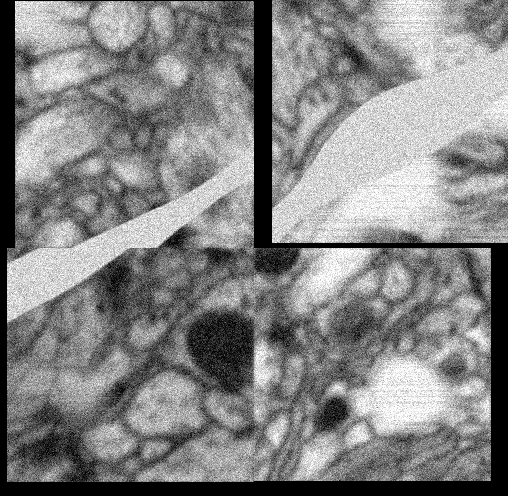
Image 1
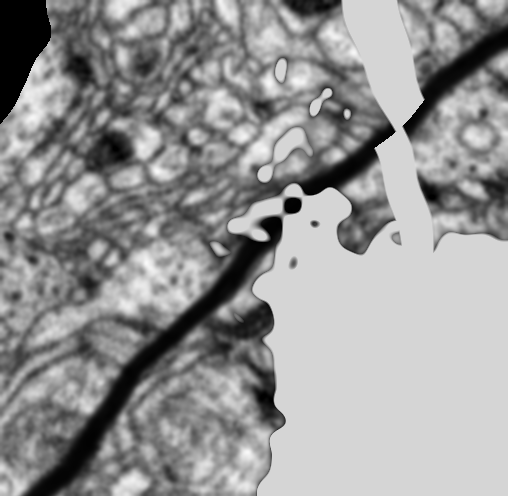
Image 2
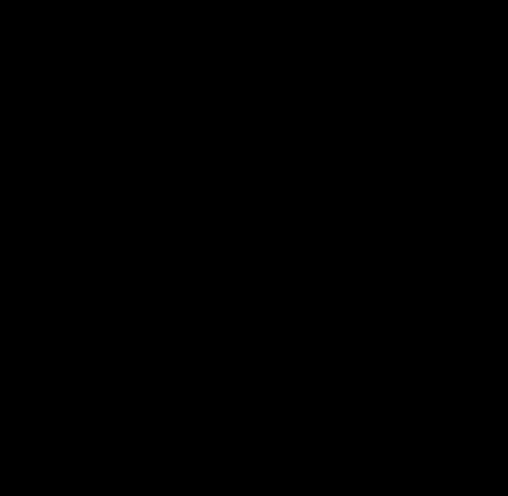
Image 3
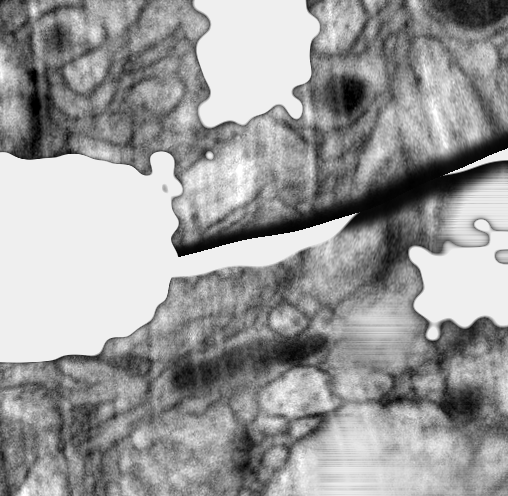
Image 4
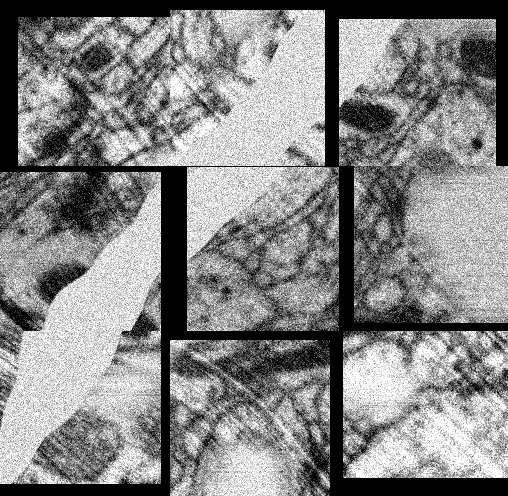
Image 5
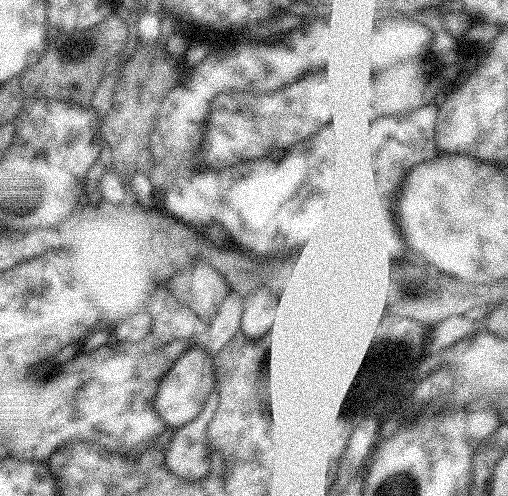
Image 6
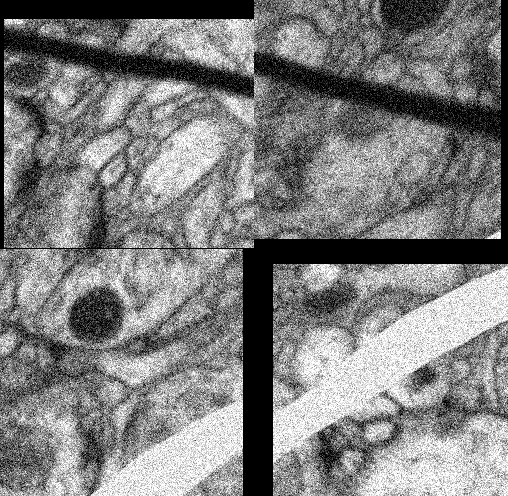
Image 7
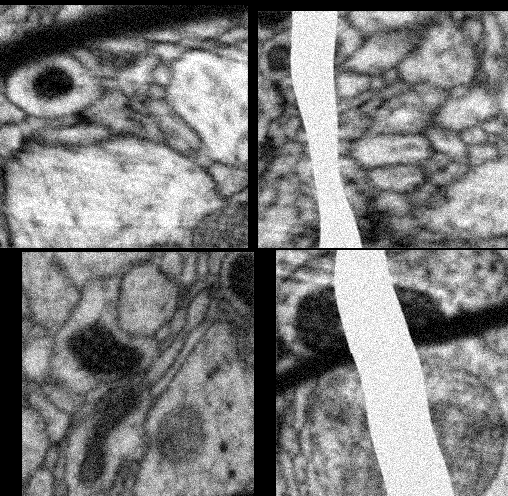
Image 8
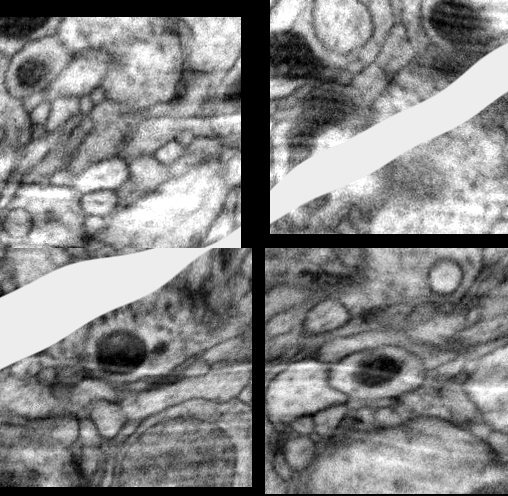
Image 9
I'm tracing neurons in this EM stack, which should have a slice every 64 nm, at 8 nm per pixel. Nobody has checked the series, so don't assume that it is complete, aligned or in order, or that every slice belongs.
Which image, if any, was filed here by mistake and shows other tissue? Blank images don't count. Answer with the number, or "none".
6

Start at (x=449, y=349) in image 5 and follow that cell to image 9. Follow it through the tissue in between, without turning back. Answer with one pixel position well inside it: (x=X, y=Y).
(x=380, y=374)

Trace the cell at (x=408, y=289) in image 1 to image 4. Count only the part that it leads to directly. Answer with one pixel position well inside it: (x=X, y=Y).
(x=116, y=5)

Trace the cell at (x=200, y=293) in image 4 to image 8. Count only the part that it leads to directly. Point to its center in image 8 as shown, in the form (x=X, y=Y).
(x=202, y=435)

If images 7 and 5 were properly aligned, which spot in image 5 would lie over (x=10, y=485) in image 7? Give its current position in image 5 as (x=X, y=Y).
(x=52, y=469)

